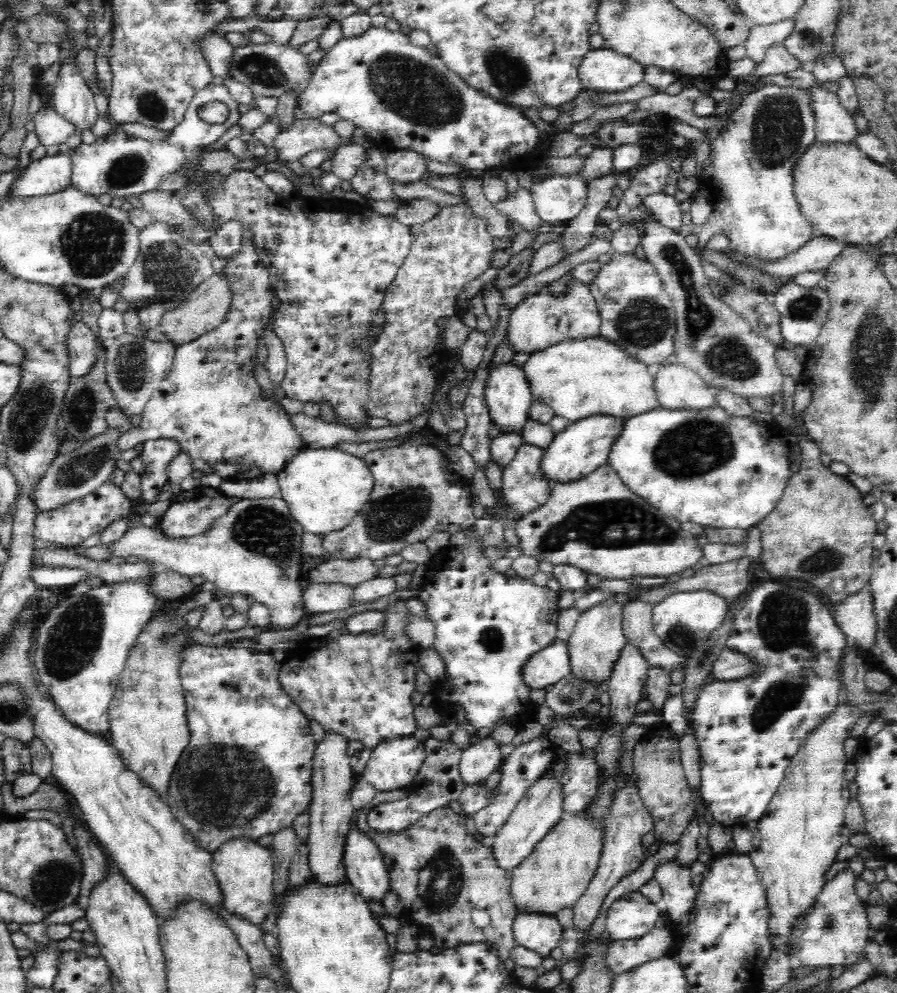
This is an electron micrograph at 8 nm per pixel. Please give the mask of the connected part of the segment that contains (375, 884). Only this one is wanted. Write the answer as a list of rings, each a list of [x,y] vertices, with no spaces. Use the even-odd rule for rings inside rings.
[[[354,823],[348,827],[344,835],[343,855],[346,876],[365,900],[368,898],[379,900],[379,896],[389,890],[388,875],[379,848],[366,832]]]

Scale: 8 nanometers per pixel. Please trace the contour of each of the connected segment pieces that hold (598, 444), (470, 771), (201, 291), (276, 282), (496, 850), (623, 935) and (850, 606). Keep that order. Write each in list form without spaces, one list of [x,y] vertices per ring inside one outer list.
[[[605,416],[584,418],[584,420],[570,423],[564,430],[557,432],[548,443],[548,446],[542,449],[539,460],[540,476],[550,485],[553,483],[564,484],[577,481],[588,476],[593,470],[596,470],[596,468],[606,463],[607,452],[609,451],[612,441],[615,440],[618,431],[621,429],[622,423],[622,418]]]
[[[487,737],[462,752],[458,772],[465,787],[482,784],[496,772],[501,761],[498,746],[491,737]]]
[[[212,271],[188,296],[182,305],[169,314],[163,314],[160,326],[162,331],[170,333],[172,345],[178,346],[180,343],[191,341],[198,338],[201,334],[206,334],[209,330],[214,330],[226,322],[228,312],[232,308],[232,279],[224,271]]]
[[[243,170],[227,172],[226,178],[222,182],[212,183],[207,187],[204,186],[200,190],[200,193],[203,203],[223,223],[228,219],[240,217],[244,219],[244,228],[250,226],[254,230],[257,251],[269,270],[269,281],[275,292],[280,296],[280,299],[282,299],[282,306],[276,312],[276,320],[274,320],[274,332],[282,341],[287,360],[287,370],[284,381],[281,384],[285,396],[292,398],[292,400],[300,400],[302,403],[306,401],[321,403],[321,400],[330,399],[334,411],[338,411],[342,417],[346,417],[346,421],[348,421],[346,425],[357,427],[359,418],[365,415],[359,409],[359,406],[361,405],[361,400],[365,397],[366,386],[364,382],[368,378],[367,370],[365,370],[365,365],[363,364],[363,350],[375,339],[372,336],[366,335],[370,332],[368,322],[370,322],[370,316],[379,311],[386,287],[392,282],[404,259],[410,255],[412,242],[411,227],[400,224],[393,215],[381,215],[372,211],[367,204],[356,205],[350,204],[349,201],[333,200],[332,198],[303,197],[296,193],[287,198],[281,197],[280,194],[272,192],[261,179],[254,177],[252,172]]]
[[[552,776],[542,778],[536,786],[528,790],[526,796],[512,811],[504,826],[495,834],[492,844],[494,861],[496,867],[504,872],[511,873],[516,869],[533,851],[536,843],[554,826],[564,813],[561,811],[559,786],[555,785]]]
[[[642,891],[625,892],[611,902],[605,926],[613,939],[640,938],[655,928],[659,912],[659,904],[650,902]]]
[[[868,588],[843,601],[843,604],[836,608],[834,620],[853,648],[860,652],[875,650],[877,621]]]

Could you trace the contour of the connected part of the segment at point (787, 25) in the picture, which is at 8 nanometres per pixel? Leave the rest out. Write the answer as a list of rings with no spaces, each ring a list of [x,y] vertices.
[[[798,15],[767,25],[752,24],[748,38],[744,42],[748,51],[747,56],[750,56],[756,63],[762,60],[766,49],[774,44],[785,42],[786,38],[792,34],[796,20],[798,20]]]

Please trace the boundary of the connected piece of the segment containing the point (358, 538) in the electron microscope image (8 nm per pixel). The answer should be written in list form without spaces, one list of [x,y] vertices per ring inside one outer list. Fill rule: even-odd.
[[[416,436],[414,439],[388,446],[388,448],[376,448],[364,454],[364,461],[371,466],[374,473],[374,488],[368,502],[360,509],[360,512],[340,530],[326,534],[323,538],[323,550],[331,557],[364,557],[371,561],[380,560],[388,555],[399,554],[405,546],[416,542],[424,542],[432,534],[438,532],[464,531],[475,524],[474,506],[480,502],[478,490],[472,487],[471,478],[454,470],[449,458],[444,454],[444,449],[432,442],[430,436]]]

